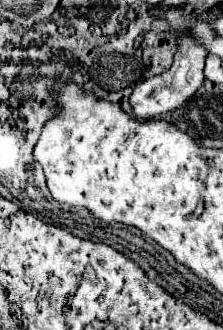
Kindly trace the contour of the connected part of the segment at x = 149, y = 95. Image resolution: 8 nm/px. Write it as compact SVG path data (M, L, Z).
M180 35L180 51L174 55L174 65L162 73L156 75L152 79L144 79L140 81L134 91L130 93L130 105L132 105L132 113L136 119L142 121L150 121L150 119L160 119L166 113L176 111L178 107L182 107L194 93L194 75L202 77L202 69L204 69L204 59L206 59L206 51L194 43L194 39L190 35Z

